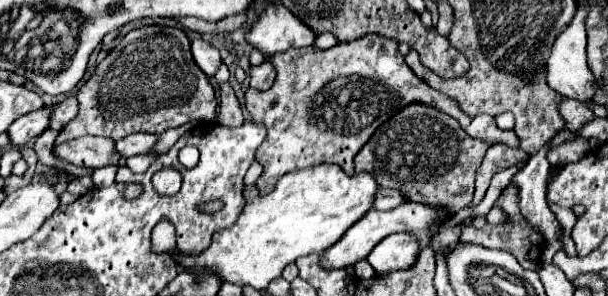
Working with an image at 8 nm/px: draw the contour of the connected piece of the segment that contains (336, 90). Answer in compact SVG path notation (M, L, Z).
M367 34L355 42L337 44L329 50L315 50L311 46L303 50L287 50L267 60L277 70L273 88L267 92L249 88L245 94L253 122L267 126L267 136L255 156L257 162L263 164L263 174L257 180L261 194L269 194L283 174L317 164L337 164L351 176L353 158L371 134L413 102L449 114L471 138L491 144L505 142L511 148L517 148L519 144L515 132L499 130L493 116L479 114L469 118L459 110L455 100L431 90L431 86L415 78L399 54L397 42L381 34Z

